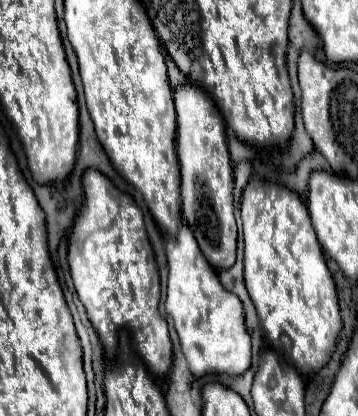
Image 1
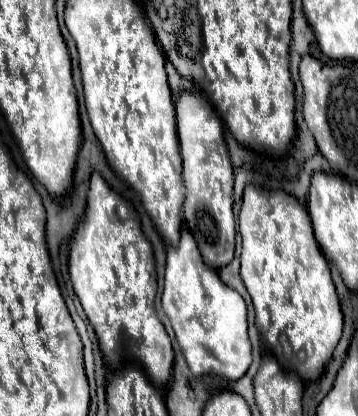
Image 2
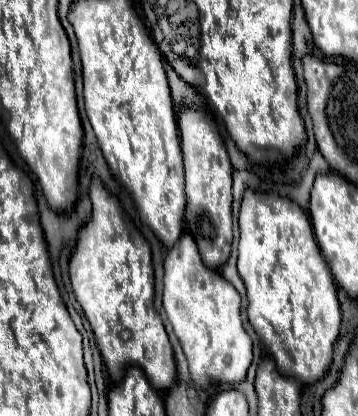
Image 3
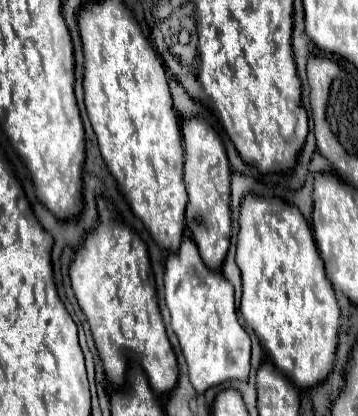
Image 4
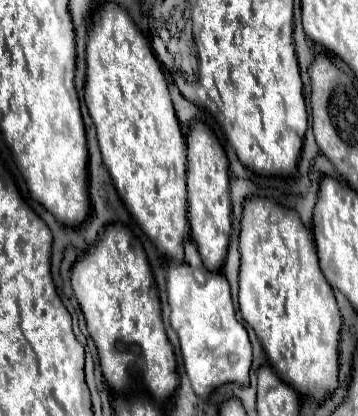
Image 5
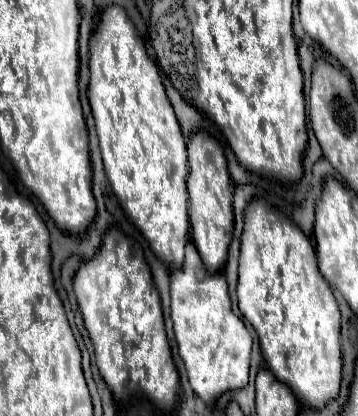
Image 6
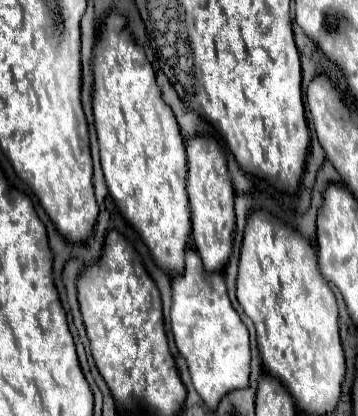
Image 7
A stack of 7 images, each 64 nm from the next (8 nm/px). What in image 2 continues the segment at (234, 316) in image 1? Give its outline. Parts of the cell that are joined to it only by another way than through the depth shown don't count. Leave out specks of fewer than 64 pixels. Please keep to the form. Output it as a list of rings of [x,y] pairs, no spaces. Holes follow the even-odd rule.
[[[182,230],[180,244],[166,248],[166,280],[162,308],[174,328],[176,340],[186,356],[190,372],[200,378],[206,374],[240,380],[252,362],[252,344],[246,326],[246,304],[242,296],[226,286],[214,268],[208,268],[198,252],[196,240]]]

